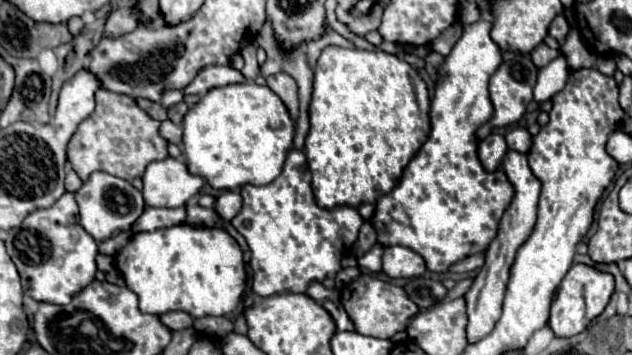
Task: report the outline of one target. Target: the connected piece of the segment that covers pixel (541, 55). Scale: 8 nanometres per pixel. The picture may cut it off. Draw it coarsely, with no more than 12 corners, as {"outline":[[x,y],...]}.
{"outline":[[544,43],[532,51],[532,63],[542,69],[552,59],[560,57],[560,51],[546,47]]}

